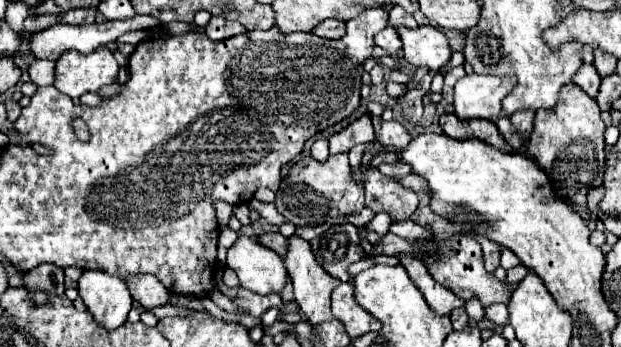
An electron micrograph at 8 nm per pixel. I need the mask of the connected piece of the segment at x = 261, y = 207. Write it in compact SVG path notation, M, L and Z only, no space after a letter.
M254 202L254 210L262 216L262 218L266 218L270 224L276 224L276 226L282 226L282 224L286 224L286 218L276 210L276 206L274 204L266 204L266 202Z

